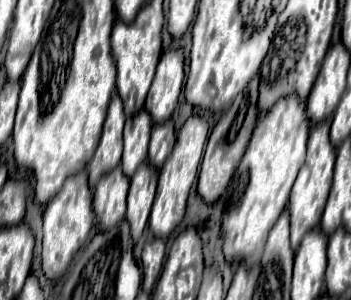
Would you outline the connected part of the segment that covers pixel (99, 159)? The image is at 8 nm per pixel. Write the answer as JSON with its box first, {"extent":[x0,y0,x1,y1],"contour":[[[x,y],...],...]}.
{"extent":[86,92,124,188],"contour":[[[114,92],[112,100],[110,100],[110,106],[108,106],[108,114],[106,114],[104,126],[102,126],[102,136],[100,136],[98,148],[96,148],[92,160],[86,166],[92,188],[94,188],[94,184],[98,182],[98,178],[102,174],[110,172],[110,168],[116,168],[120,164],[120,156],[122,156],[122,128],[124,128],[122,100]]]}

